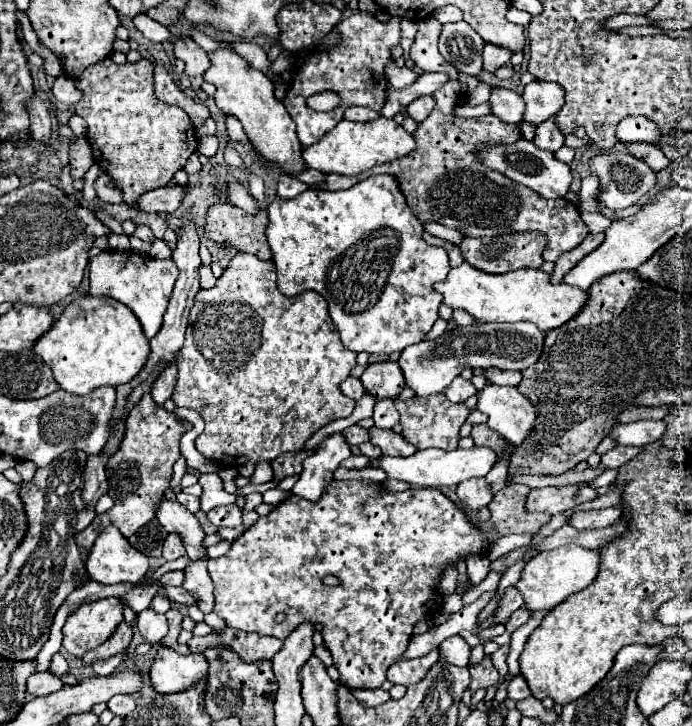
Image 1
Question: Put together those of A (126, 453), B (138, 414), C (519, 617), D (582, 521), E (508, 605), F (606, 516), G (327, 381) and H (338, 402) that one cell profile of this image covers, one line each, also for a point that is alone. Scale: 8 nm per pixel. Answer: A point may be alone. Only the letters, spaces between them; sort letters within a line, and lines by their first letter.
A B
C
D F
E
G H

